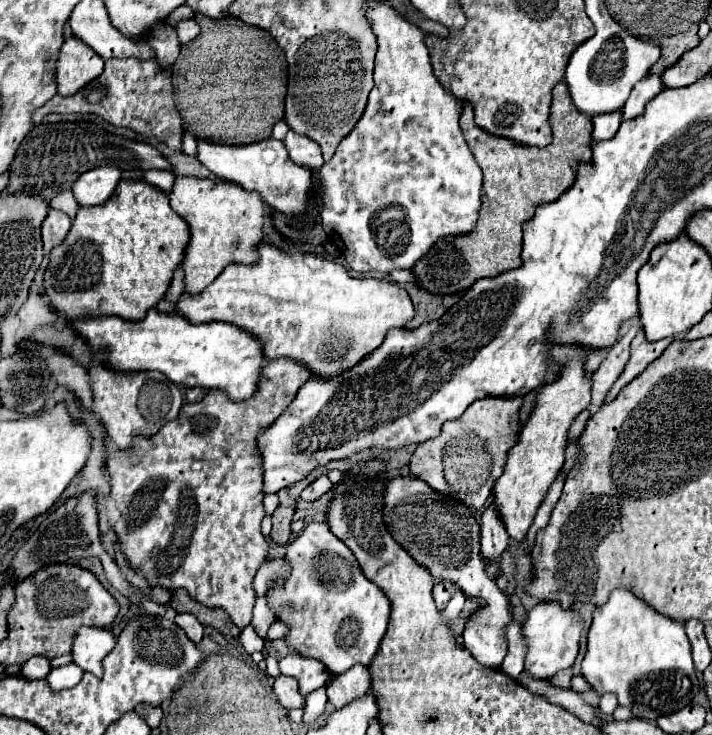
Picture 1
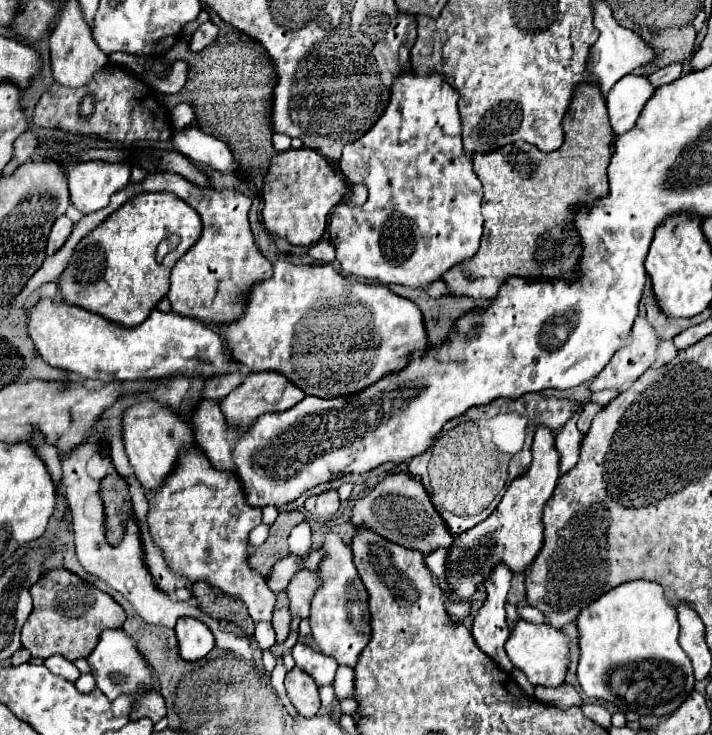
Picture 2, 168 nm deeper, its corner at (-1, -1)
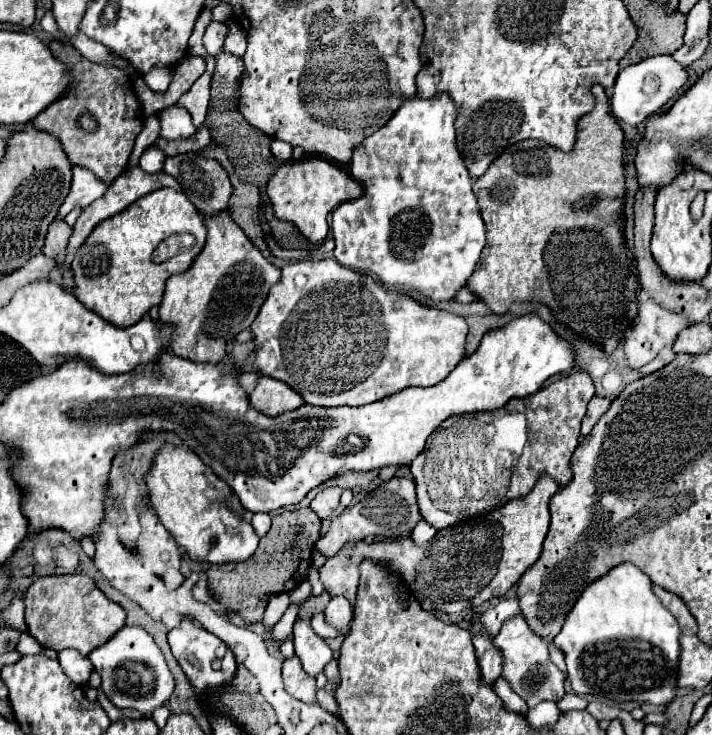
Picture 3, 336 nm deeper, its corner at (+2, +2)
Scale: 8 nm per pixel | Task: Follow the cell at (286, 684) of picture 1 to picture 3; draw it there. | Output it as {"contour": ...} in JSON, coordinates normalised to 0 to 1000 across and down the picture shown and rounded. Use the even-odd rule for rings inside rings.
{"contour":[[[410,893],[404,898],[399,898],[396,906],[396,922],[399,922],[399,933],[402,941],[407,947],[416,947],[424,955],[444,955],[444,922],[433,920],[421,903],[419,893]]]}

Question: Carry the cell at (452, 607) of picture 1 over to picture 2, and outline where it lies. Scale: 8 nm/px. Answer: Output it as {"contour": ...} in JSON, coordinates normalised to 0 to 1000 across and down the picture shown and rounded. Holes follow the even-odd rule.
{"contour":[[[608,750],[605,755],[597,755],[600,771],[614,782],[617,790],[631,788],[631,771],[628,771],[628,750]]]}

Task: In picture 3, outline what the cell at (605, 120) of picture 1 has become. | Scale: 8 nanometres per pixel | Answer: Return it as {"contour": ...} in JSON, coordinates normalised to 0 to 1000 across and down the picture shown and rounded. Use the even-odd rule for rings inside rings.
{"contour":[[[924,73],[924,76],[896,84],[890,90],[876,93],[868,101],[865,114],[860,117],[860,128],[857,128],[860,155],[882,169],[893,169],[893,171],[902,169],[913,158],[924,155],[955,125],[955,120],[966,109],[966,93],[969,90],[949,87],[949,82],[944,82],[941,73]]]}

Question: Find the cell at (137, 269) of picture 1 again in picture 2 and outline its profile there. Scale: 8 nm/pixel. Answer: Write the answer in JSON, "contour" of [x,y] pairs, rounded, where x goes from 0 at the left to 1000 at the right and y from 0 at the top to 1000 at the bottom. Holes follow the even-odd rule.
{"contour":[[[195,263],[108,331],[94,366],[83,377],[88,410],[167,442],[192,445],[209,431],[223,407],[235,401],[243,361],[279,325],[279,320],[279,293],[251,268],[237,263]],[[235,320],[251,320],[254,328],[246,341],[235,344],[232,352],[221,358],[221,333],[235,325]]]}

